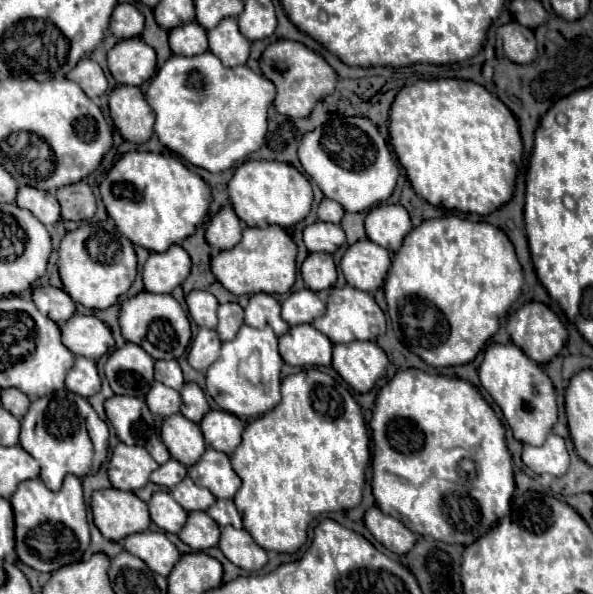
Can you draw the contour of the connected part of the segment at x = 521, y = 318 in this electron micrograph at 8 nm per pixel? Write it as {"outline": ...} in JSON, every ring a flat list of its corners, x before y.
{"outline":[[525,303,507,321,511,341,535,363,545,365,565,345,567,331,559,317,543,303]]}

